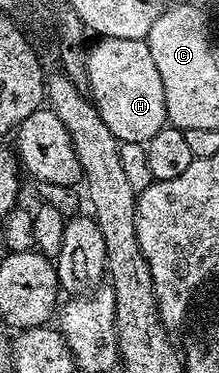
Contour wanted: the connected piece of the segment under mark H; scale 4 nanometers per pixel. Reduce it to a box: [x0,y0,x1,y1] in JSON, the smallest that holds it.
[85,37,169,144]

